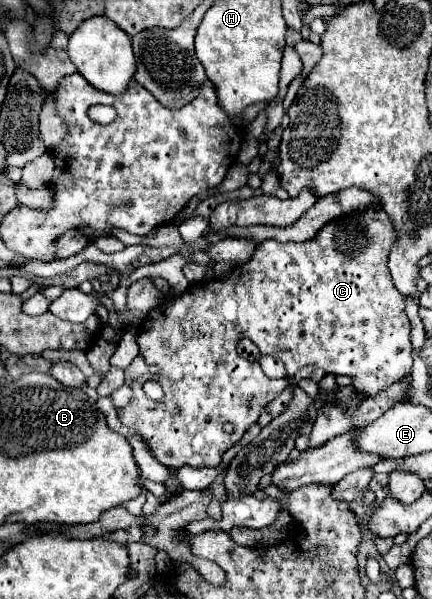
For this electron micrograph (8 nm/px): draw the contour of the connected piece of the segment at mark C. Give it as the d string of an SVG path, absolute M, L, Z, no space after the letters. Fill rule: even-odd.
M369 209L331 221L311 241L279 243L269 239L257 245L253 257L241 267L235 267L225 281L211 279L207 283L193 283L179 297L165 299L149 311L137 335L143 361L161 367L157 383L163 387L163 399L149 399L141 389L139 377L131 383L131 403L117 409L119 421L139 433L149 445L151 455L171 469L181 465L217 467L223 453L257 423L267 403L287 387L287 379L269 379L261 371L259 361L243 359L237 353L237 343L243 337L251 339L261 355L279 357L289 375L305 365L317 365L327 373L353 377L353 387L371 397L403 379L411 373L413 347L409 341L411 323L405 313L405 297L393 287L387 267L387 255L395 239L397 233L389 215L383 209ZM225 423L235 427L231 435L223 431Z

